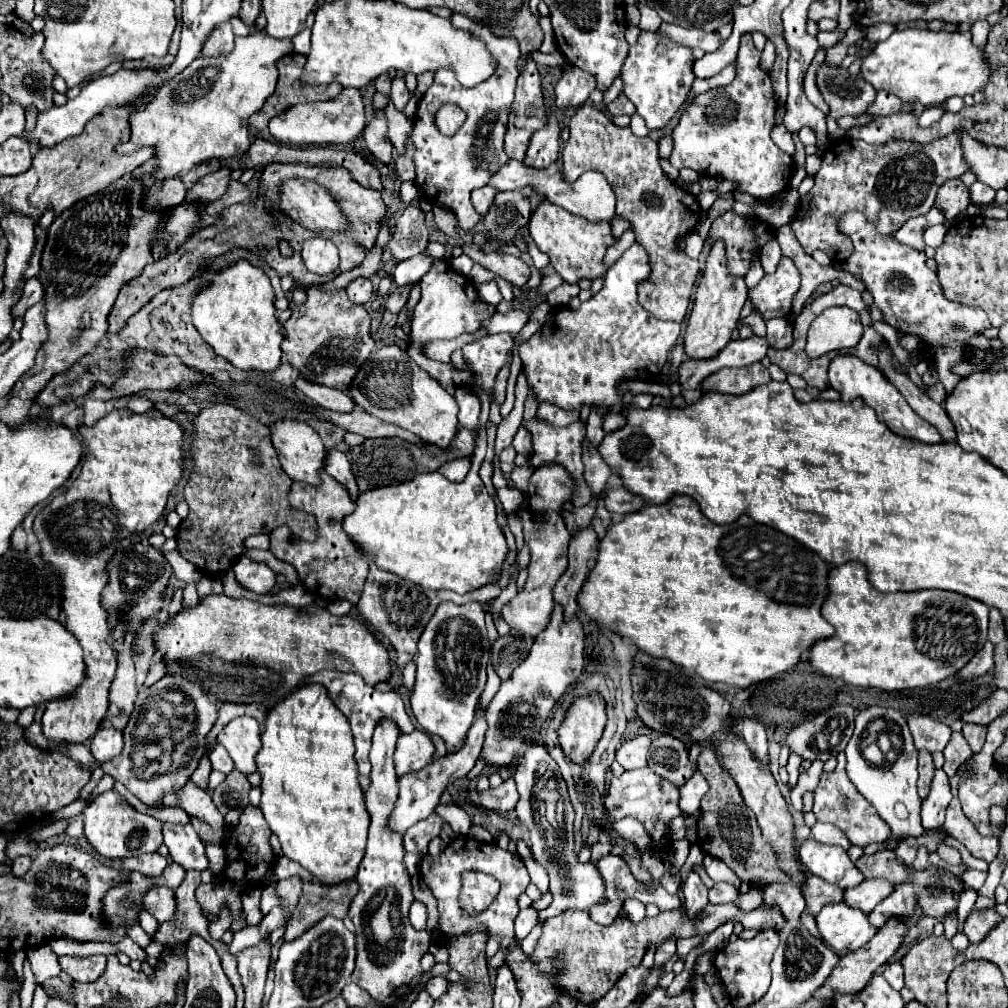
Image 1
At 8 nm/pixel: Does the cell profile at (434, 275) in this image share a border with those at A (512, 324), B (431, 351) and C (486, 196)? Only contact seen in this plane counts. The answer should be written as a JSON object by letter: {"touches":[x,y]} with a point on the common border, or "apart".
{"A":{"touches":[487,318]},"B":{"touches":[444,339]},"C":"apart"}

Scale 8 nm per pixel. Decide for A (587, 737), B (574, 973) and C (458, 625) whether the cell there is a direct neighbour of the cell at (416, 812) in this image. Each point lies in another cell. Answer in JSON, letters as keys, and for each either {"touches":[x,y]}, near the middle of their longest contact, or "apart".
{"A":"apart","B":"apart","C":{"touches":[465,736]}}

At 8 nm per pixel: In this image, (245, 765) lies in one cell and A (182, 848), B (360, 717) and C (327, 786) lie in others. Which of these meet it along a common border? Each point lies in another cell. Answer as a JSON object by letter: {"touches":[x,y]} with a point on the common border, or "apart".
{"A":"apart","B":"apart","C":{"touches":[259,747]}}

